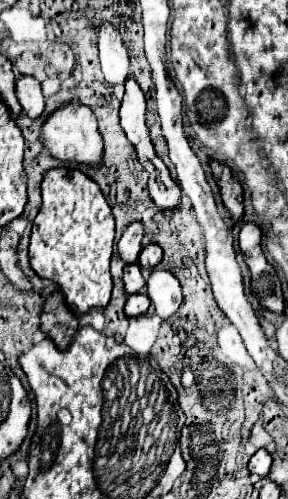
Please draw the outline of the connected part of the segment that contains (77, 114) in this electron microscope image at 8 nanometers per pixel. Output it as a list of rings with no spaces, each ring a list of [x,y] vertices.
[[[65,103],[57,107],[41,127],[41,143],[49,149],[49,153],[61,161],[79,161],[95,165],[103,153],[103,139],[97,131],[97,119],[93,111],[83,103]]]

